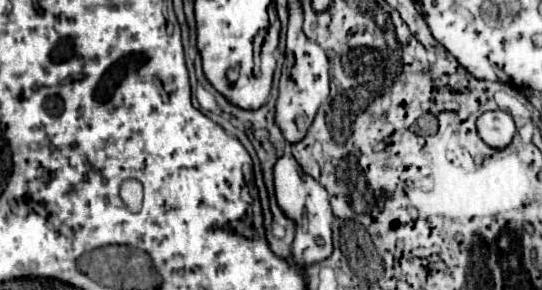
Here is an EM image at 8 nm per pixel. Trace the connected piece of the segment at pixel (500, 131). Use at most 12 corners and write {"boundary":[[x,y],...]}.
{"boundary":[[485,111],[477,131],[487,145],[501,149],[515,135],[513,117]]}

